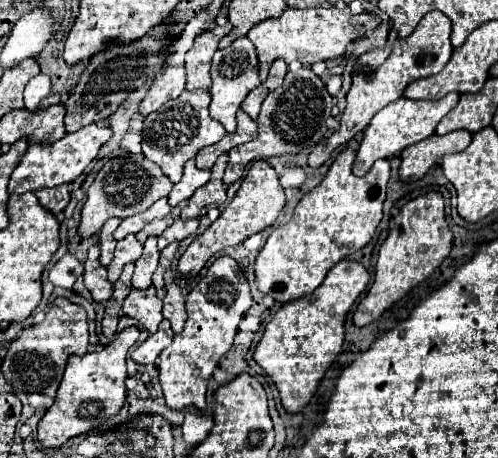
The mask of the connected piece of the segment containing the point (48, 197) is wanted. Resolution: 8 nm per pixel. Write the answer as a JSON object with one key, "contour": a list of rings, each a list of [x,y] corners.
{"contour":[[[55,186],[55,188],[45,188],[45,190],[39,190],[35,192],[37,198],[39,198],[39,204],[49,210],[51,214],[59,214],[67,208],[69,204],[69,192],[67,192],[67,186]]]}

